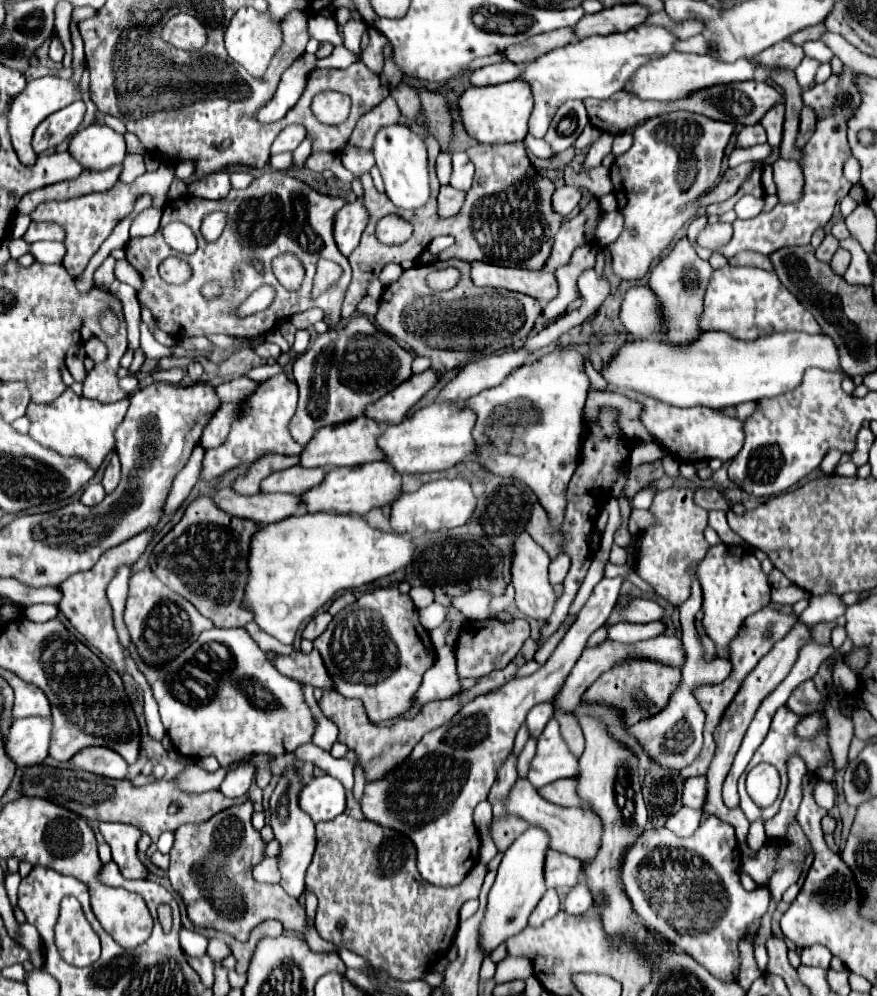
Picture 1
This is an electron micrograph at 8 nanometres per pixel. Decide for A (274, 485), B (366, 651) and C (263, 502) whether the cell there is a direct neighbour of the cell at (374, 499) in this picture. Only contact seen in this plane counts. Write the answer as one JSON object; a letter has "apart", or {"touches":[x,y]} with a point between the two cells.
{"A":{"touches":[318,483]},"B":"apart","C":{"touches":[303,502]}}

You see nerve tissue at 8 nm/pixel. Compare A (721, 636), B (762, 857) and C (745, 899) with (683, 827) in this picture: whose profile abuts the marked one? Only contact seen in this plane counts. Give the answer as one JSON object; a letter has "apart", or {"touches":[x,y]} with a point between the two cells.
{"A":"apart","B":"apart","C":{"touches":[681,836]}}

